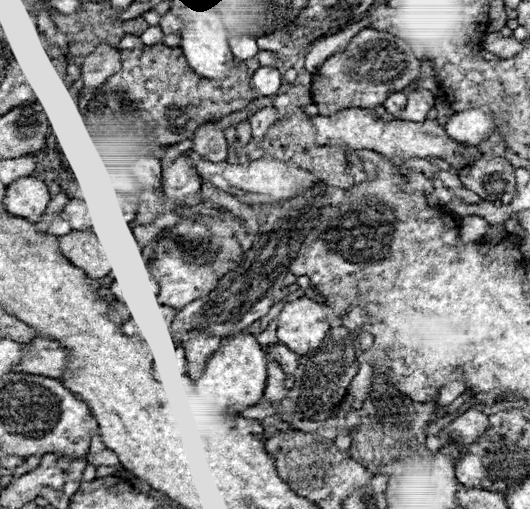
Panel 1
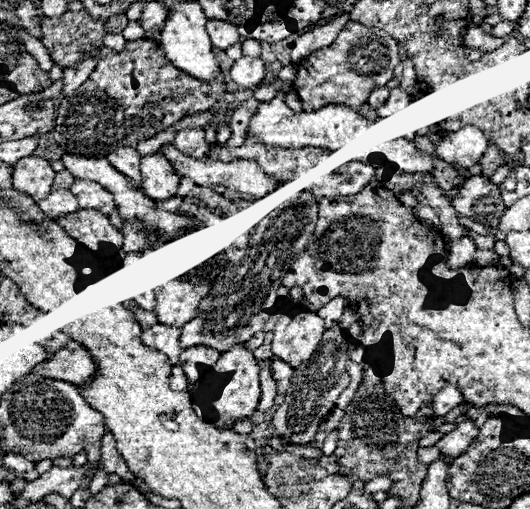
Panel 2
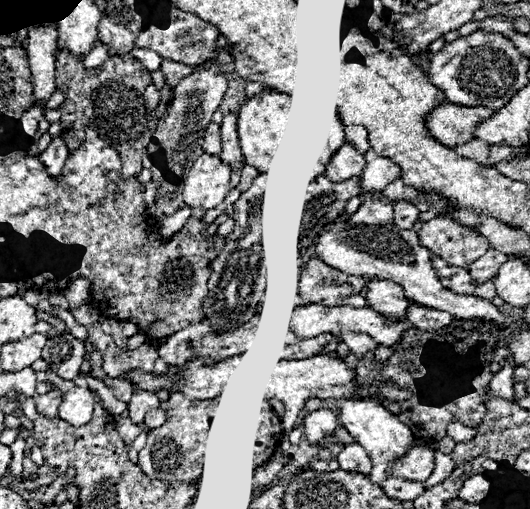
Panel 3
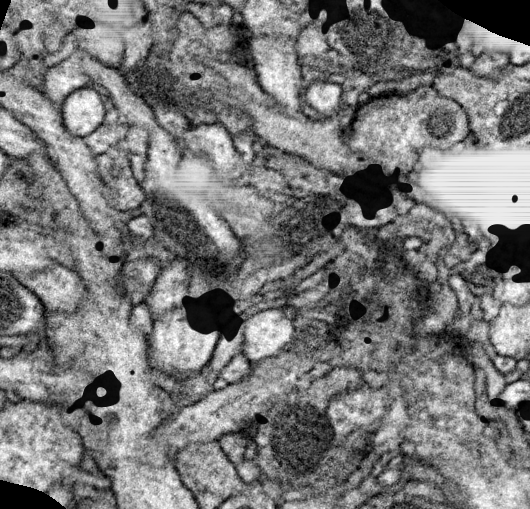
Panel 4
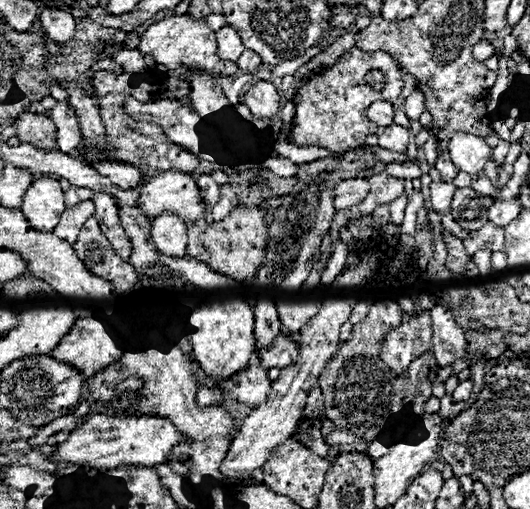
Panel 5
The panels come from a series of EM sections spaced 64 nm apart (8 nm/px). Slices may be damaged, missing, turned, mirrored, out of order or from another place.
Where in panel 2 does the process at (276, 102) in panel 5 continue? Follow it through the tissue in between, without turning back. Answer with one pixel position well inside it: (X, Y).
(249, 72)

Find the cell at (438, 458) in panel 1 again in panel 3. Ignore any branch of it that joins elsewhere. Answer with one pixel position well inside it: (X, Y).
(41, 47)

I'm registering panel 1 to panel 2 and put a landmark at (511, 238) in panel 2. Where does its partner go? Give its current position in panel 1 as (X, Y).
(521, 216)

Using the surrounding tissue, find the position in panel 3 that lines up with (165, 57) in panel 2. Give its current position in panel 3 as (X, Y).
(405, 424)

